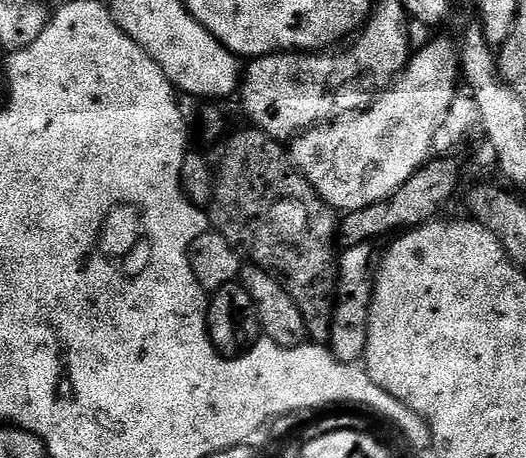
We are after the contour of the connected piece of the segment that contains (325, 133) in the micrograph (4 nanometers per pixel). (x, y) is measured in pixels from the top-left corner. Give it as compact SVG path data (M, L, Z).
M437 37L417 50L394 82L383 89L365 109L355 111L349 117L339 117L337 121L307 129L289 142L288 156L294 162L294 168L306 176L308 183L312 183L315 191L335 211L363 209L372 203L388 199L431 160L435 152L436 133L447 119L454 101L460 96L459 46L455 42L453 45L446 37Z

